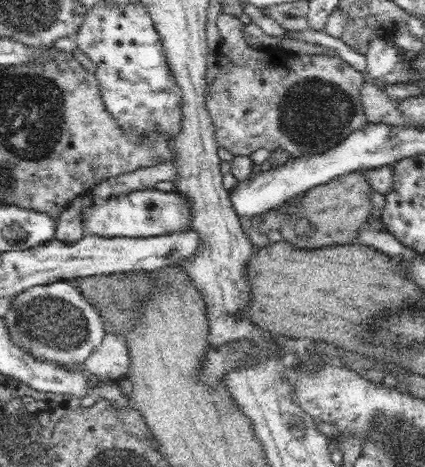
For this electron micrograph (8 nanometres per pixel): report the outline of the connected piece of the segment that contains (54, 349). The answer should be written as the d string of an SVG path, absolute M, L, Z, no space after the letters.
M74 281L34 286L14 295L3 325L10 342L27 351L38 361L50 361L77 368L99 347L108 331L98 305L76 286Z

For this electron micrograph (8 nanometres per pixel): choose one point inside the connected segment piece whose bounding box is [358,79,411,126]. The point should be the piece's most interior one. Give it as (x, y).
(376, 108)

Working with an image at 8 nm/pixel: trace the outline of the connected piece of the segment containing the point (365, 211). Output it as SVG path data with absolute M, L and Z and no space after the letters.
M359 171L314 186L274 210L281 216L279 232L285 241L301 248L356 243L358 230L366 225L365 220L370 216L371 204L368 196L371 192L372 189L360 177Z

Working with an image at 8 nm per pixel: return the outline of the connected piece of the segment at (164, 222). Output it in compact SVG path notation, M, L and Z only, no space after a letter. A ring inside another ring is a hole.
M132 192L118 198L111 197L104 205L87 204L83 213L89 214L85 233L103 237L147 237L182 231L187 221L186 202L174 192Z

